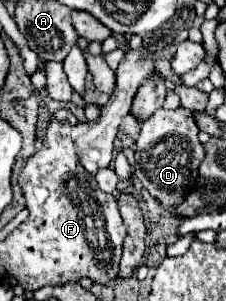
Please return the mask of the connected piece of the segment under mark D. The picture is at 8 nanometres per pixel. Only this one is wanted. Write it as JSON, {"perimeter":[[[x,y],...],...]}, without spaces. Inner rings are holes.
{"perimeter":[[[184,107],[176,111],[158,109],[148,121],[142,123],[140,137],[136,141],[136,165],[134,175],[140,179],[142,187],[150,191],[168,211],[184,199],[184,193],[198,177],[198,165],[204,157],[204,147],[198,141],[198,125],[194,115]]]}

